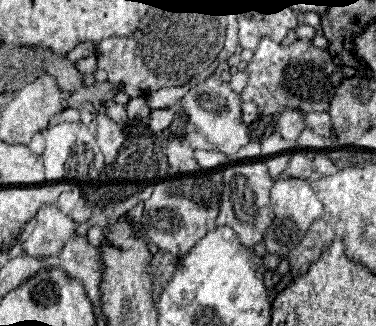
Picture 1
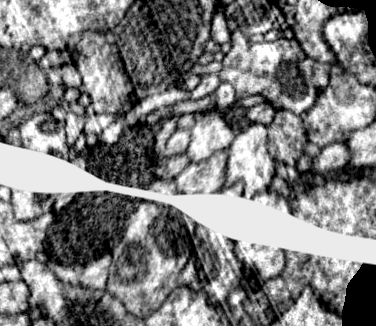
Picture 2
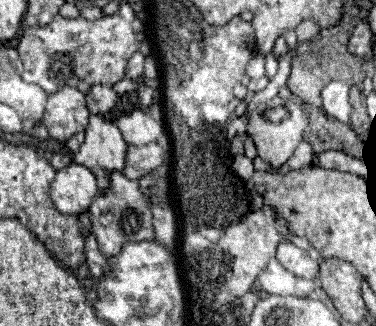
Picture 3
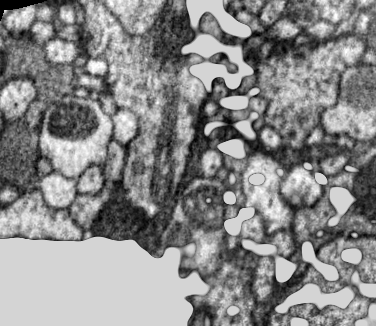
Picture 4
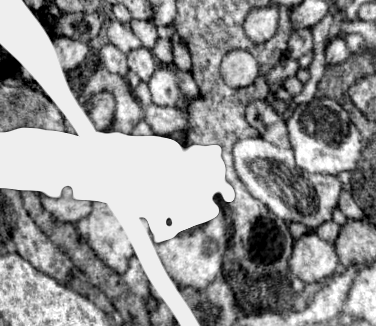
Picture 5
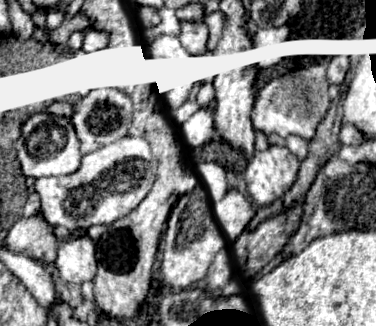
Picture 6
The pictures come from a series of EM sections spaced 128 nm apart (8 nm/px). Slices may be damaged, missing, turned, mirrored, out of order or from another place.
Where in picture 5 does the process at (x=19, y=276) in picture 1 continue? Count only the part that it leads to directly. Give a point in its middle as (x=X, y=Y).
(x=314, y=261)

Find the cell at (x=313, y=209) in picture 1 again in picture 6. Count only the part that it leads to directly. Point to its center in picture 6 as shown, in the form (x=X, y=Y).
(x=273, y=171)

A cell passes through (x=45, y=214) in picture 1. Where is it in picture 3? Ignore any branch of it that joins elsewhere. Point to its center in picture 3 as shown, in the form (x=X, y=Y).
(x=295, y=261)

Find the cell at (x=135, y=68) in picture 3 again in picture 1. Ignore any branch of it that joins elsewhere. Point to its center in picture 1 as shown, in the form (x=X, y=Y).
(x=249, y=110)

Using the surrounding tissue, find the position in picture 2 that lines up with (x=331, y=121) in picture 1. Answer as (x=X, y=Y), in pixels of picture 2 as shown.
(x=310, y=113)

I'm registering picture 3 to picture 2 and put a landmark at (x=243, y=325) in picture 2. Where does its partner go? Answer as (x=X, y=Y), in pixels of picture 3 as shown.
(x=85, y=267)

